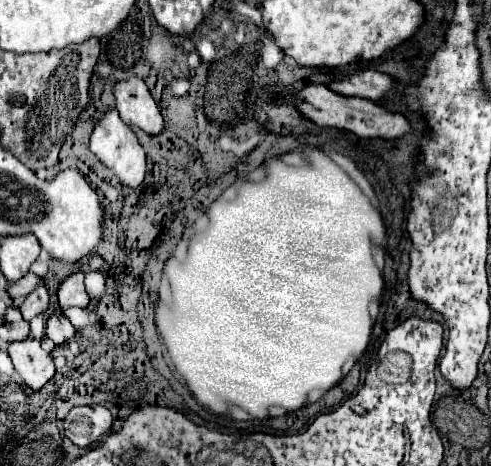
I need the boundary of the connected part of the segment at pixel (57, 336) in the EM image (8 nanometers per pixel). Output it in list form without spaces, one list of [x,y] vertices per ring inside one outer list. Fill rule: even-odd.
[[[50,315],[46,321],[46,337],[52,339],[56,345],[66,343],[72,335],[74,335],[74,327],[70,325],[70,321],[62,315]]]

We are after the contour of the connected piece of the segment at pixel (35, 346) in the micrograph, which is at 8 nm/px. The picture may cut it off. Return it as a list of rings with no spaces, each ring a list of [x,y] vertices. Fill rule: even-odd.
[[[34,337],[8,343],[8,355],[24,383],[34,391],[44,387],[54,377],[54,361],[50,353],[42,351],[40,341]]]

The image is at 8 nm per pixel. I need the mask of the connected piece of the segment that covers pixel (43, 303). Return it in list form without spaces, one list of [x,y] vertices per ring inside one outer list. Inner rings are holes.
[[[40,283],[30,295],[26,295],[24,303],[20,305],[20,313],[26,321],[30,321],[38,313],[44,313],[46,307],[48,307],[48,289],[44,287],[44,283]]]

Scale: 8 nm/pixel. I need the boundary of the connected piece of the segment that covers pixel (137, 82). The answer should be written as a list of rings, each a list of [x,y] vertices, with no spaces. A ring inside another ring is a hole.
[[[130,77],[114,83],[114,99],[126,125],[138,127],[150,135],[158,135],[164,129],[162,113],[142,79]]]

